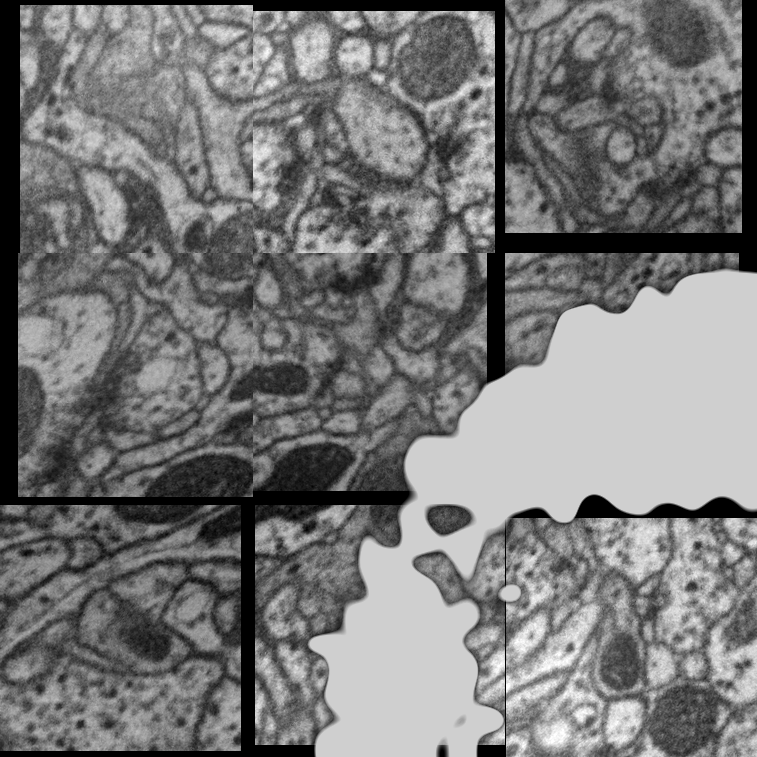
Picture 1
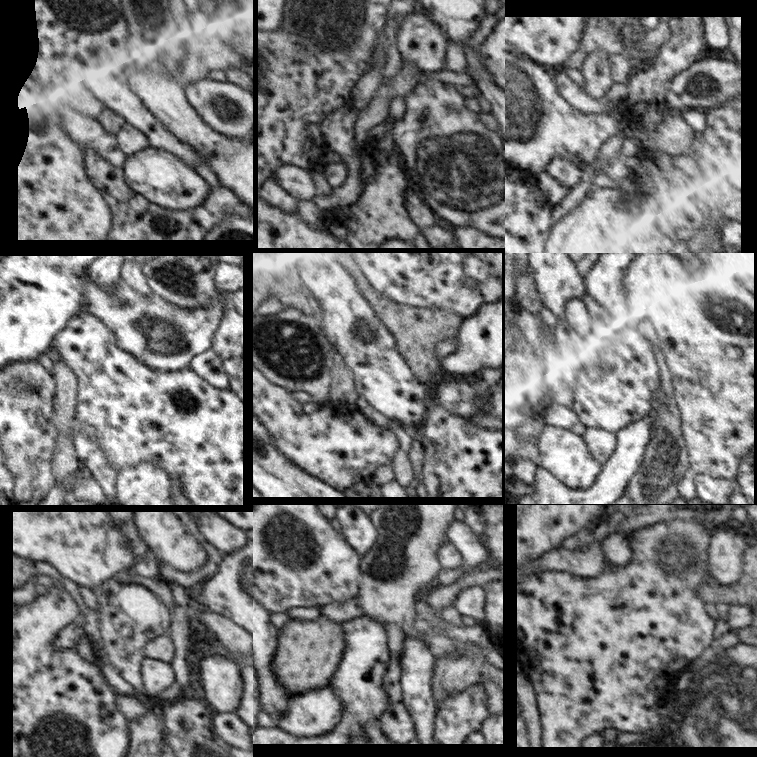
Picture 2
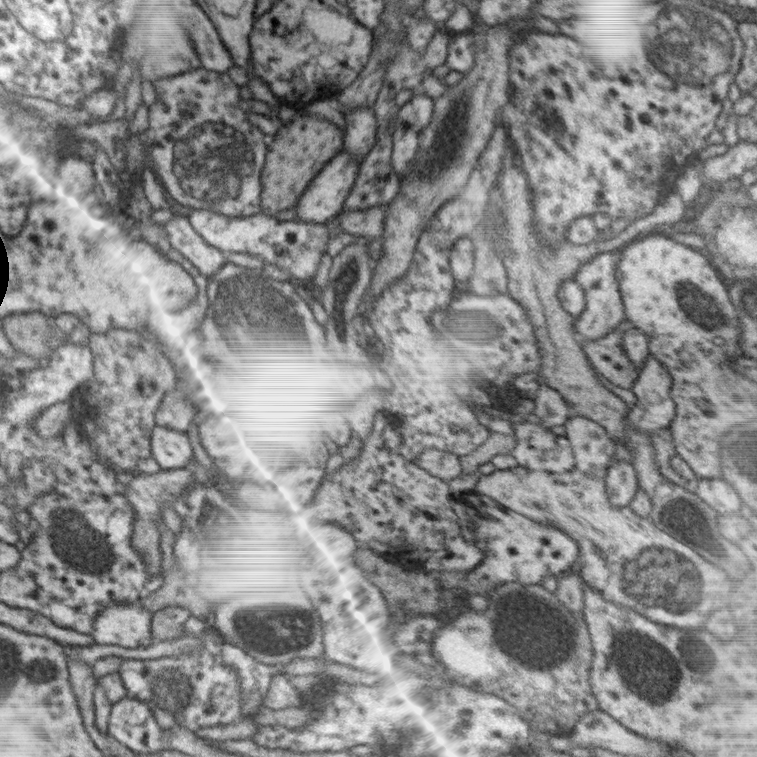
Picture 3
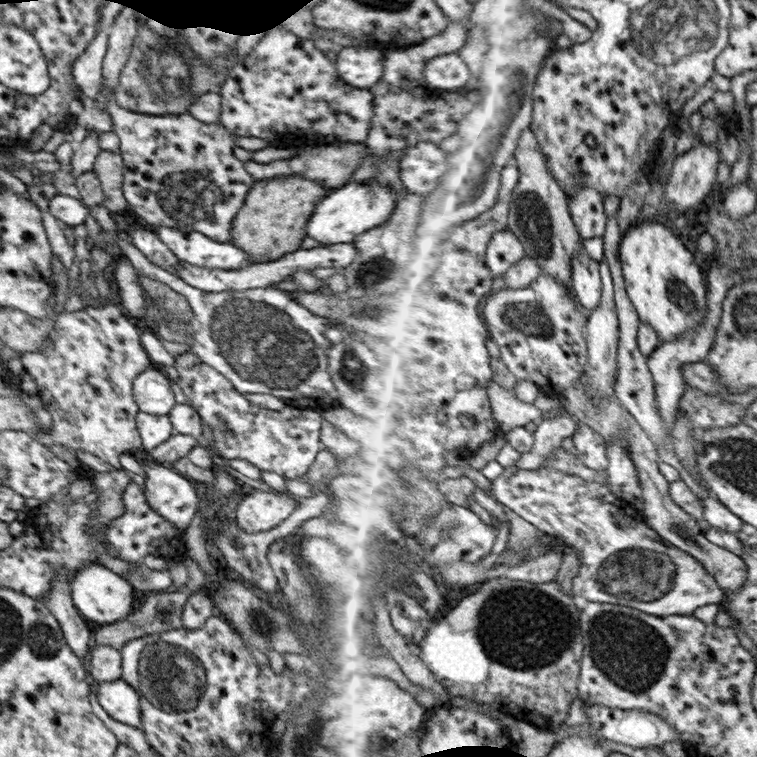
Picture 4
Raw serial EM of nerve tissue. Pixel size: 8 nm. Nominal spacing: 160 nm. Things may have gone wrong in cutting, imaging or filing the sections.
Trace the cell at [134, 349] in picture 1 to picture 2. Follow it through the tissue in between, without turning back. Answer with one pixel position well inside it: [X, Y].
[608, 400]

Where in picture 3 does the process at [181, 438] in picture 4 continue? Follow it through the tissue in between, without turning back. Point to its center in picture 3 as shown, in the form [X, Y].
[148, 493]

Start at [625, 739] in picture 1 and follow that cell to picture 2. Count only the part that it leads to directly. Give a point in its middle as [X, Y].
[161, 177]

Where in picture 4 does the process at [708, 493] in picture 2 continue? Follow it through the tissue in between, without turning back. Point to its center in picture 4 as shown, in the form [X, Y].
[716, 515]

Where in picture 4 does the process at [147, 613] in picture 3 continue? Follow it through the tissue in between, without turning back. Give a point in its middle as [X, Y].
[99, 594]

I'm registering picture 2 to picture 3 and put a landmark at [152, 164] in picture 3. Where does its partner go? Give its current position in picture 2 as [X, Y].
[393, 171]

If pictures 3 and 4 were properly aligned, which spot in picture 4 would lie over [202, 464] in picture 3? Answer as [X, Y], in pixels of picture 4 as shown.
[181, 439]

